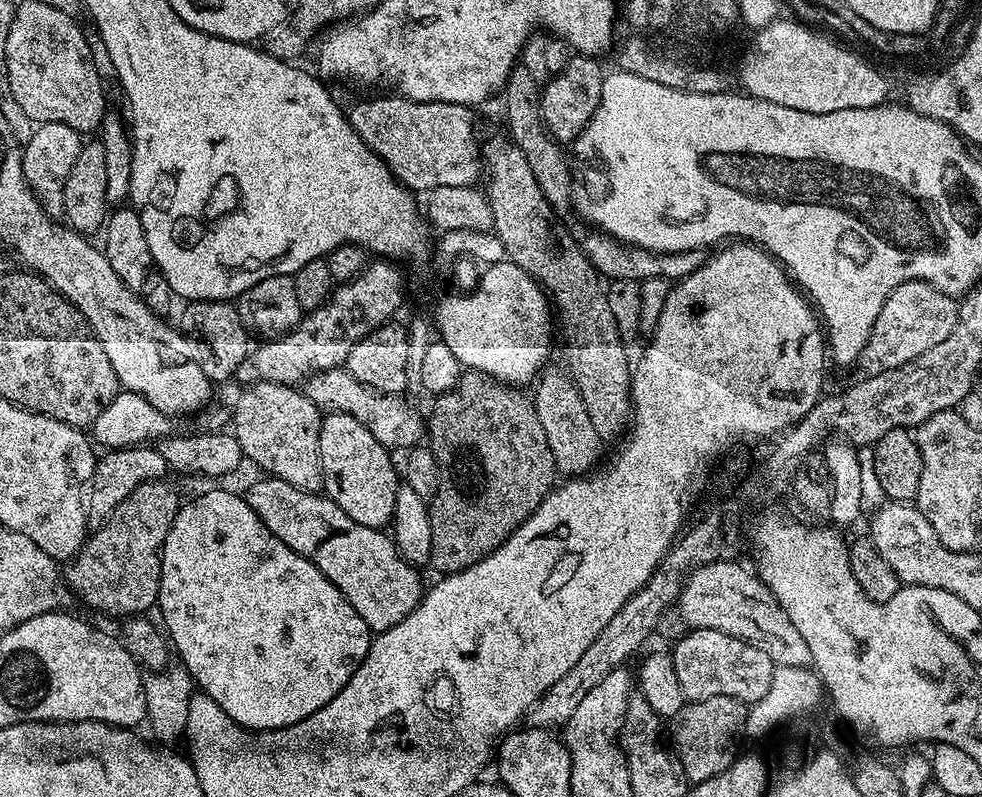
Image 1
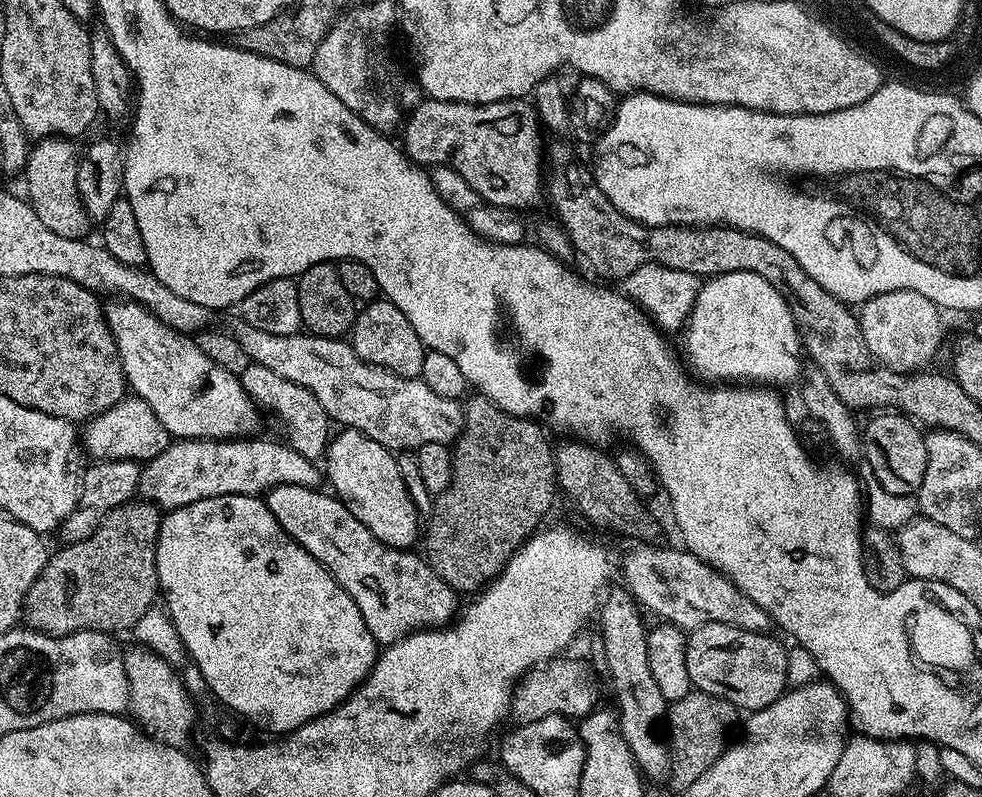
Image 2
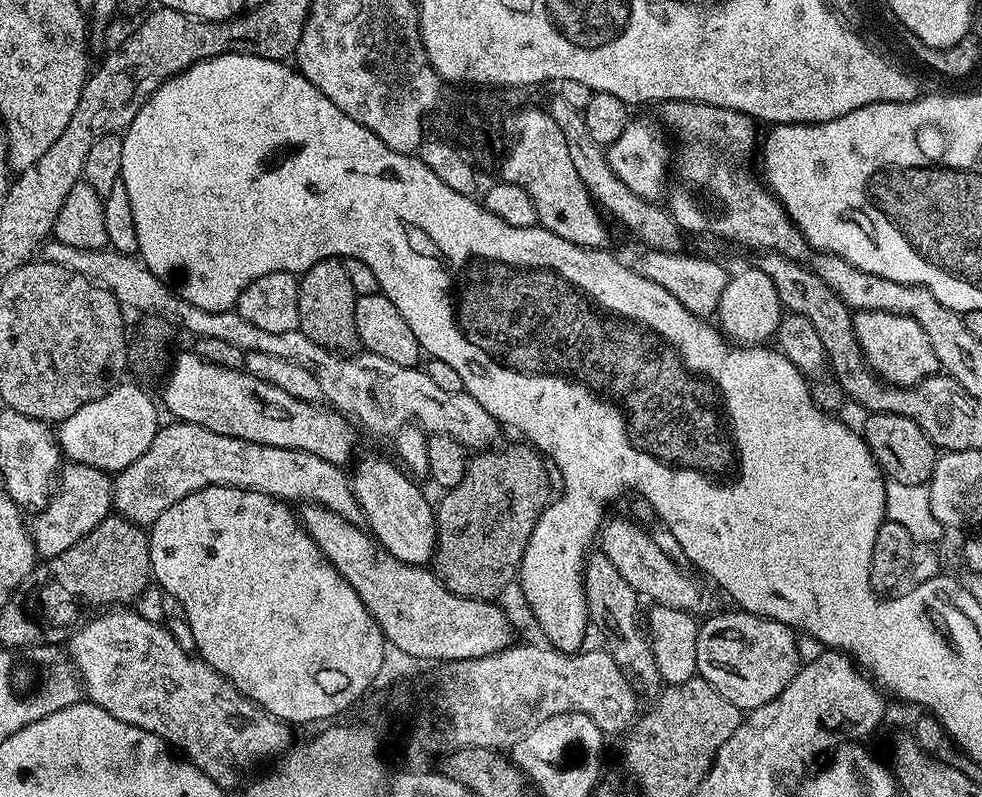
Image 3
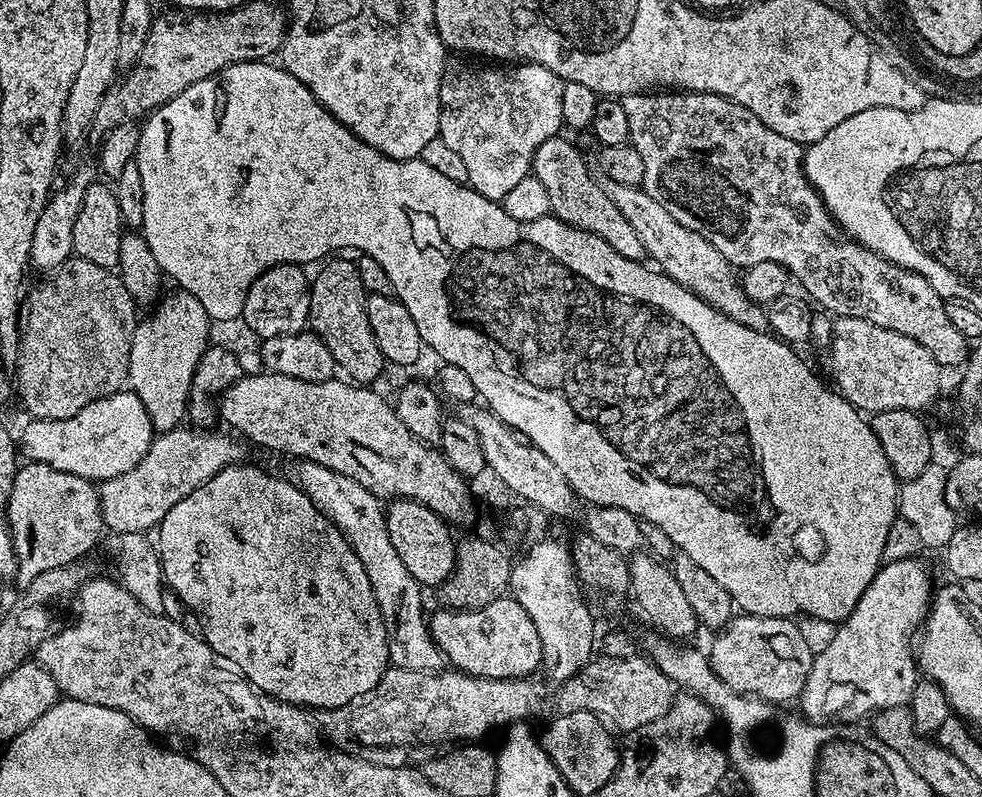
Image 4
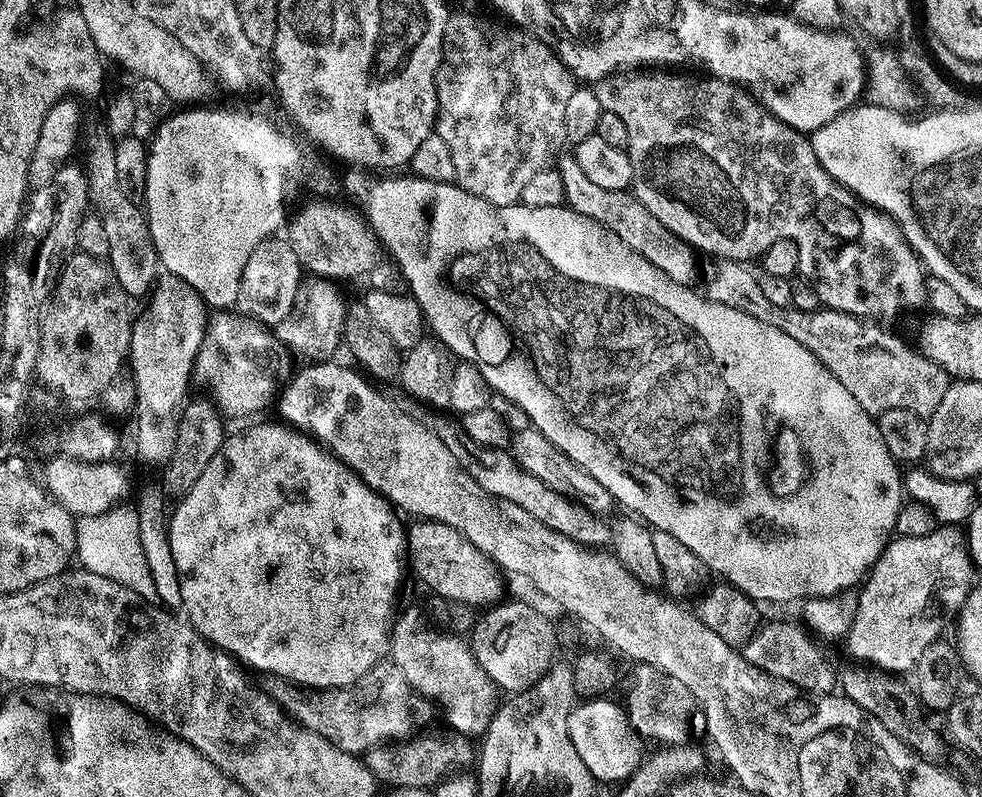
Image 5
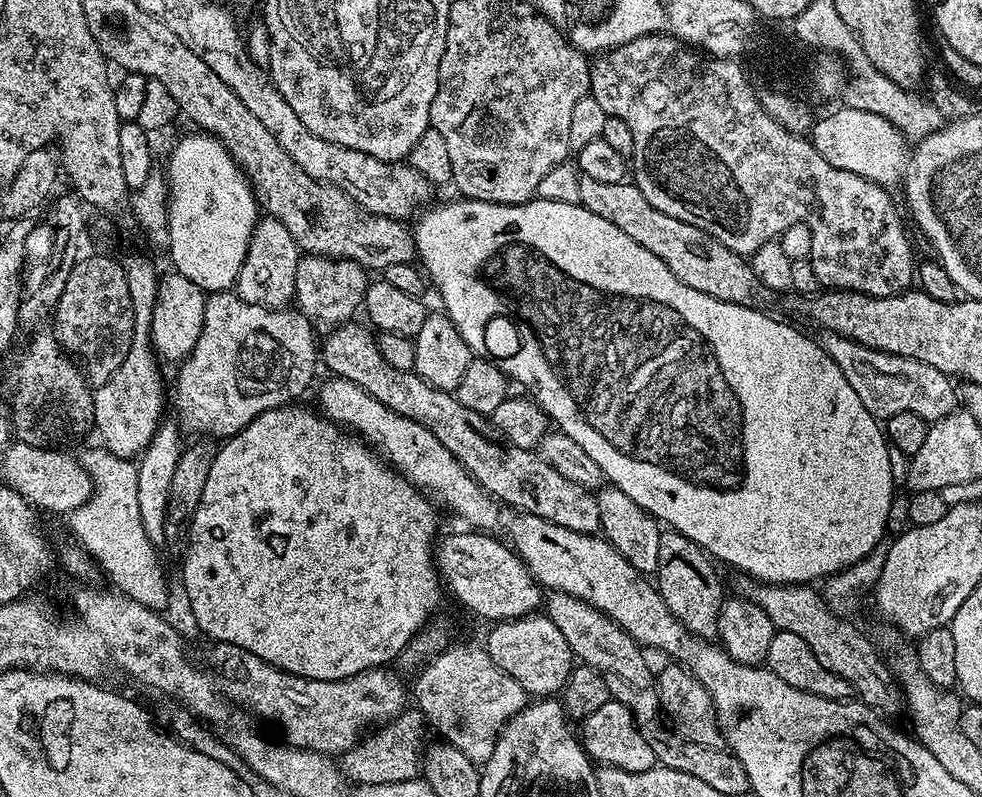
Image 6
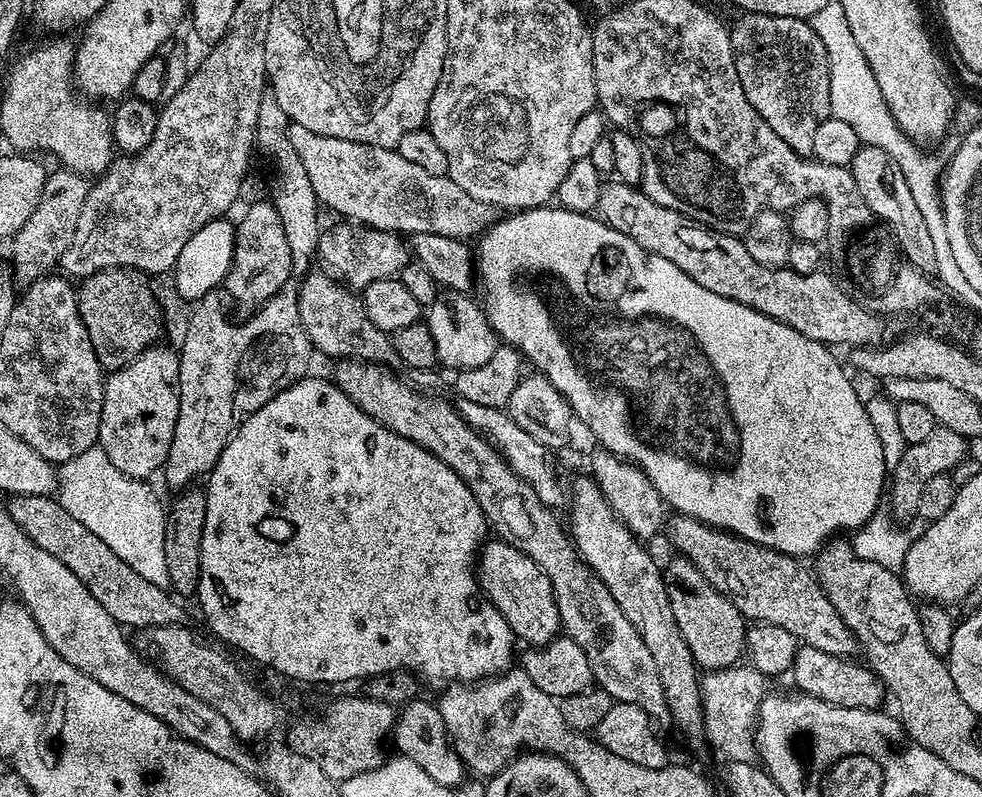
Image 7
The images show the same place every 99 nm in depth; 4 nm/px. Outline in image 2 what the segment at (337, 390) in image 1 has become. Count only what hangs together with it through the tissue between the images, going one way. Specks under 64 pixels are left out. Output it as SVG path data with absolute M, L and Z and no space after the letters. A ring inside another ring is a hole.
M233 320L230 325L232 337L242 346L242 350L246 350L251 363L266 366L266 370L274 370L274 374L282 374L282 378L290 378L290 382L298 382L298 386L306 386L306 390L310 390L310 394L318 398L322 410L326 410L329 421L336 423L337 420L344 428L353 428L374 438L374 442L386 446L393 454L421 448L426 446L426 442L451 445L464 429L464 409L460 400L441 398L419 378L402 378L384 368L368 364L358 358L358 354L354 354L347 339L311 334L269 334L267 330L258 330L258 326L250 326L250 322L245 320Z

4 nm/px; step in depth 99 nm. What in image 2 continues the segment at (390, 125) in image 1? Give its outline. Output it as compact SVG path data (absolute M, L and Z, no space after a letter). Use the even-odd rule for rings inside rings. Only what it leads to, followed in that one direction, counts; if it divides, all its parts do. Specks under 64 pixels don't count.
M424 98L408 113L403 132L402 151L408 159L421 166L449 164L474 186L485 204L521 210L545 195L542 169L546 164L546 144L540 141L540 118L527 99L463 104Z

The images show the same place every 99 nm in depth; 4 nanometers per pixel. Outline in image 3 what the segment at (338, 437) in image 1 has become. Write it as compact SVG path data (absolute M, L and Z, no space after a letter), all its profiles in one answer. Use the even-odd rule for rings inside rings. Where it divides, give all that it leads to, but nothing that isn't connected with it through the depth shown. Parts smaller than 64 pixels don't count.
M368 456L365 460L358 460L355 461L356 469L351 469L350 472L352 489L360 503L363 523L370 529L376 543L403 564L427 565L436 554L436 514L433 505L431 503L428 505L423 490L416 485L419 483L409 476L399 463L391 459L388 461L380 456Z

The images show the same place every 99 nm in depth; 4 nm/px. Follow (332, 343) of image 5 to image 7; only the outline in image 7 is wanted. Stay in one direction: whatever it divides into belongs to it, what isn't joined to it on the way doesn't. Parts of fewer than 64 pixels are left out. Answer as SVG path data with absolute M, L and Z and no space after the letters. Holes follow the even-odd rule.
M336 222L333 228L325 227L320 234L320 245L318 251L318 260L320 260L325 269L331 275L339 278L353 290L362 290L370 286L370 282L375 280L391 280L410 262L410 248L407 243L404 244L399 235L395 232L380 232L377 228L367 226L357 226L352 222Z

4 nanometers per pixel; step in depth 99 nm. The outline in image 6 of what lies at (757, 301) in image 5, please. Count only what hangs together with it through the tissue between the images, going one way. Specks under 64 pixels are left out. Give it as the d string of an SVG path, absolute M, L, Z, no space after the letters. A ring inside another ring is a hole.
M828 334L823 338L824 351L834 358L838 370L846 374L846 382L850 382L854 394L862 398L862 406L866 406L872 416L887 418L899 412L913 412L918 418L931 422L941 420L957 407L957 389L942 370L934 370L934 366L905 356L891 356L888 352L867 348L844 336Z

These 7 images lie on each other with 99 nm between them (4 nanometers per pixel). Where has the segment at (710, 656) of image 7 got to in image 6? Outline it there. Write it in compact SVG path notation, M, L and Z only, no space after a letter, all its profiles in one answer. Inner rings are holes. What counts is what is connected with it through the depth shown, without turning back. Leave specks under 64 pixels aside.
M661 531L658 546L658 566L654 573L654 583L662 602L696 636L712 638L716 636L716 623L720 606L726 599L724 588L720 585L720 576L716 573L717 565L713 563L707 552L690 538L680 532Z

